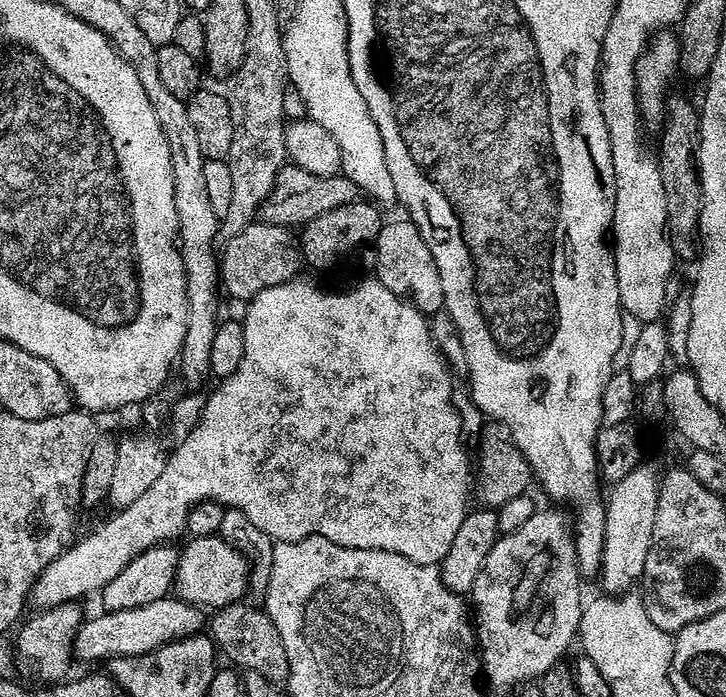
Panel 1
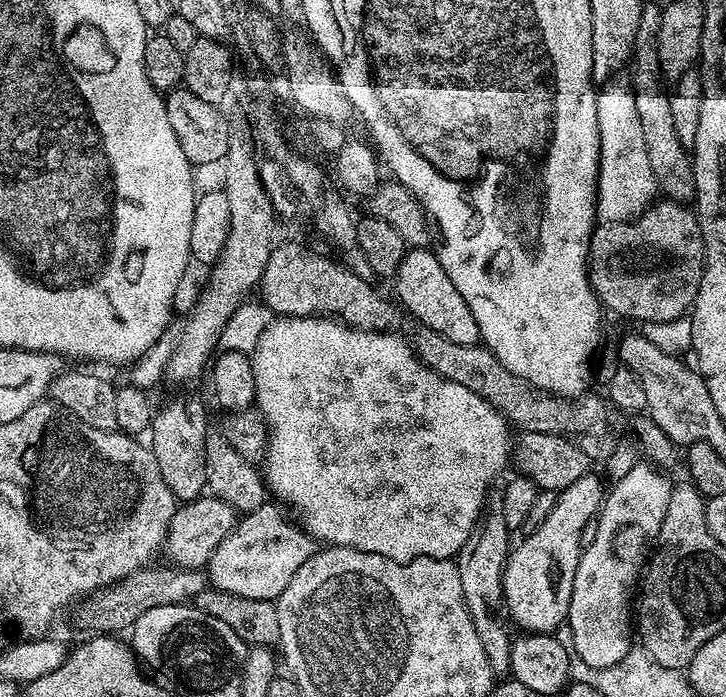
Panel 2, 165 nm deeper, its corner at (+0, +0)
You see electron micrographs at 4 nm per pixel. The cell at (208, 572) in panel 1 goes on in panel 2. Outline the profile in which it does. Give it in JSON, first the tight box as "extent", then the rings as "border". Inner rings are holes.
{"extent":[207,502,314,601],"border":[[[266,502],[258,510],[247,513],[207,562],[211,587],[242,598],[275,601],[286,590],[290,578],[294,578],[298,566],[314,551],[313,537],[295,519],[288,520],[287,514],[276,502]]]}

